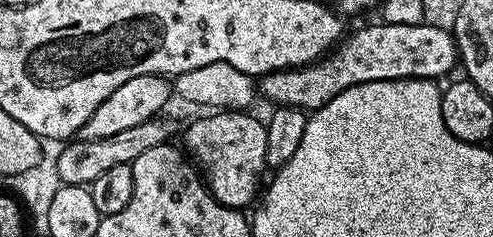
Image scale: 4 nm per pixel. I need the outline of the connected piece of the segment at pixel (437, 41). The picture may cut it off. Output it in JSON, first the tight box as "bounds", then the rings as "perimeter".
{"bounds":[257,21,459,113],"perimeter":[[[375,21],[359,29],[355,35],[347,34],[333,51],[322,56],[306,67],[288,67],[284,71],[273,71],[257,80],[264,98],[270,105],[280,107],[299,107],[313,113],[323,107],[332,97],[352,89],[352,85],[364,85],[368,81],[392,81],[393,79],[432,79],[441,80],[441,75],[449,73],[459,62],[458,47],[454,44],[453,34],[442,27],[433,27],[430,21],[421,23],[383,23]]]}

